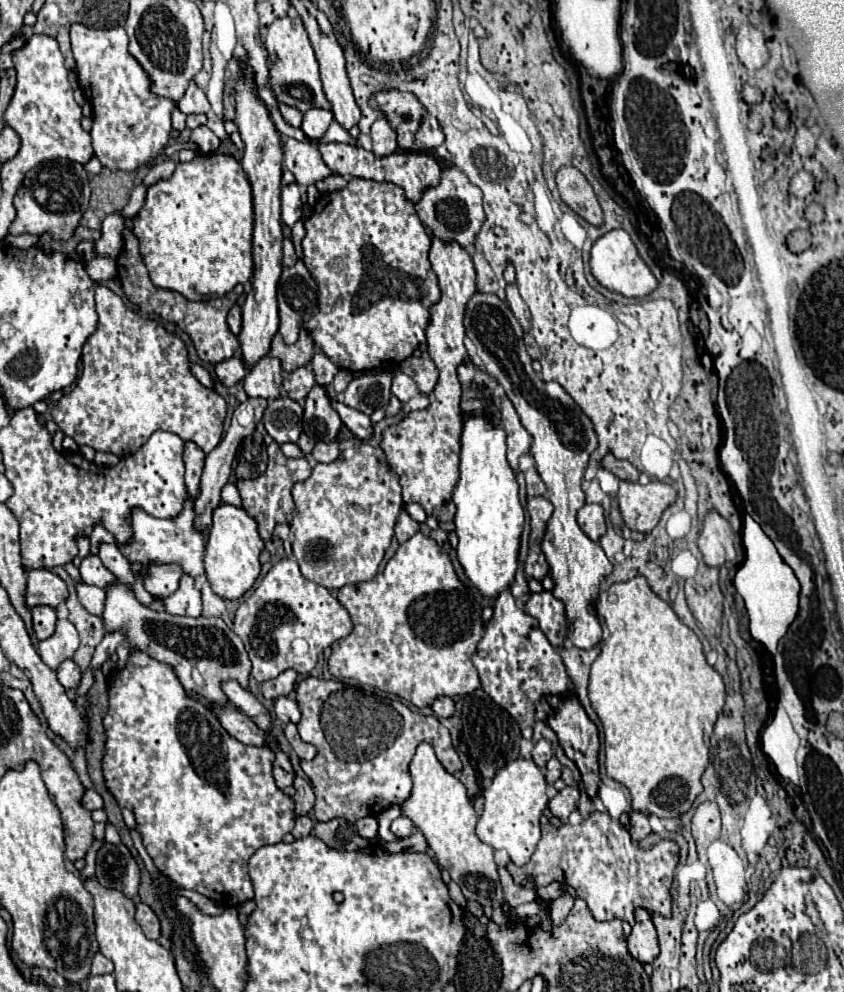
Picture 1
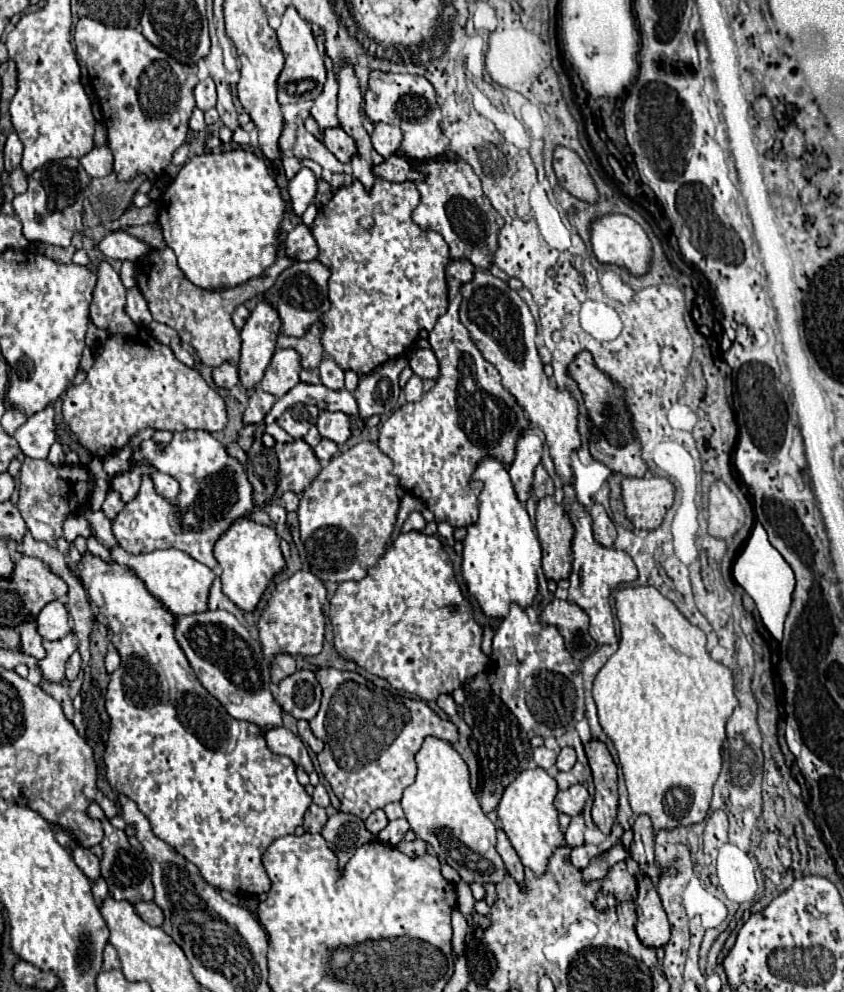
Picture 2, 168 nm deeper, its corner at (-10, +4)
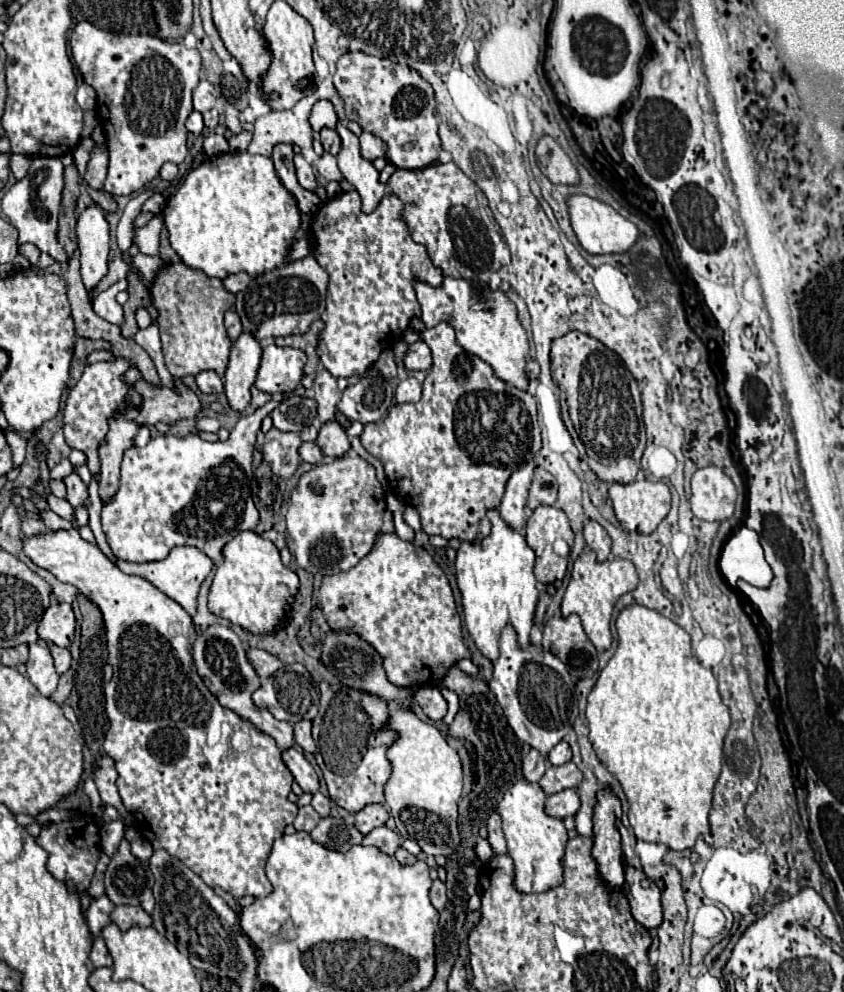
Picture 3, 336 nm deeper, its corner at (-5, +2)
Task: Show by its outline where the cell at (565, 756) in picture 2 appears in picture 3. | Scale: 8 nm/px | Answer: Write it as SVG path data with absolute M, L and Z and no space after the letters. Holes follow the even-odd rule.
M559 742L551 752L549 752L549 762L553 764L553 766L561 766L561 764L565 764L565 762L569 762L571 760L571 748L569 748L569 744L567 742Z

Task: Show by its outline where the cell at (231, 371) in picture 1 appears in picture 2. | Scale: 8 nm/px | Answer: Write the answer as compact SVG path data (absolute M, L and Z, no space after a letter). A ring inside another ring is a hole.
M224 362L222 366L212 370L212 380L218 388L232 388L238 384L238 368L234 364Z

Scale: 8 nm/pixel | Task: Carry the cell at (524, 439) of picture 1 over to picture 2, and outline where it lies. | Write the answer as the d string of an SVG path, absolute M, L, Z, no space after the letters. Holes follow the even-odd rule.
M534 428L524 430L518 440L518 446L516 446L516 458L508 470L516 496L520 498L522 504L526 504L526 500L530 498L534 468L540 464L540 456L542 456L540 436L536 434Z

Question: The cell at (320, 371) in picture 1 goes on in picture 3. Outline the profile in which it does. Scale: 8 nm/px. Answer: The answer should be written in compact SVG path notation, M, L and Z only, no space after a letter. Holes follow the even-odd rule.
M321 368L317 372L317 378L315 378L315 384L313 384L311 392L313 392L313 398L319 404L317 406L317 418L321 422L333 420L337 404L341 400L341 392L337 388L337 380L325 368Z

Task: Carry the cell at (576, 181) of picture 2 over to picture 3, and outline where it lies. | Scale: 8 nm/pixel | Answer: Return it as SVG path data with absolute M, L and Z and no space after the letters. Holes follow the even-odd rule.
M543 136L537 144L537 160L541 172L553 182L553 184L567 184L567 186L577 186L579 184L579 174L565 154L565 150L551 138Z

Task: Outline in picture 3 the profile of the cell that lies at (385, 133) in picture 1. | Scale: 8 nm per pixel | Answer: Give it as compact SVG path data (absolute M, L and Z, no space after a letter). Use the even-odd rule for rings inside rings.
M363 132L363 134L359 136L359 140L361 140L361 154L363 154L363 158L375 160L375 158L379 158L379 156L385 156L387 146L383 144L383 140L381 140L379 136L375 136L375 134L371 134L371 132Z

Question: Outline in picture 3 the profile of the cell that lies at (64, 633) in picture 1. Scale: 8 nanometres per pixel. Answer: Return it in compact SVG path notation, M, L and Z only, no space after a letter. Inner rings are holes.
M35 642L29 646L29 660L27 660L27 678L43 696L51 696L57 688L57 672L53 664L51 650L45 642Z

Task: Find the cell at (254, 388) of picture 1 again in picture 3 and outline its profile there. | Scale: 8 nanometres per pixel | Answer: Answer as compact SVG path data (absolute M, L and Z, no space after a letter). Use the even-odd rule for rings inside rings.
M269 344L263 348L261 366L255 386L271 396L293 392L303 378L305 354L295 348L279 348Z

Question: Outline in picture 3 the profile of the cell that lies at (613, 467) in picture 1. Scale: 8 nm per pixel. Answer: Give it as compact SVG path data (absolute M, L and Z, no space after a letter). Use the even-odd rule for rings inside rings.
M569 332L567 336L551 344L551 376L553 376L553 382L559 386L561 402L565 398L565 402L569 404L571 422L585 448L587 466L605 482L619 482L619 484L633 482L639 472L641 454L645 448L645 426L641 420L641 396L639 396L637 382L627 372L619 356L587 334Z

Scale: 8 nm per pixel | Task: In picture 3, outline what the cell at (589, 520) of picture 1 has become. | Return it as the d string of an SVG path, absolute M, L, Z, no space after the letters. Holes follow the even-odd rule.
M587 520L587 522L585 522L585 530L583 530L583 534L585 534L585 542L587 542L587 546L589 546L591 550L595 550L597 560L599 560L599 562L607 560L609 554L611 554L611 538L609 538L607 530L605 530L599 522L595 522L595 520Z

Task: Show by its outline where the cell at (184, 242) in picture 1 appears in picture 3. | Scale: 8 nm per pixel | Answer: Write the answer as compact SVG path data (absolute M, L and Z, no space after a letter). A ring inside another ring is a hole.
M227 152L193 168L185 176L177 192L167 200L163 220L165 228L169 230L169 242L173 250L181 256L181 260L189 268L201 270L209 278L219 280L225 280L227 276L237 274L241 270L245 270L251 276L257 276L281 266L287 258L289 240L295 238L301 224L297 204L277 178L271 158L253 156L247 152Z

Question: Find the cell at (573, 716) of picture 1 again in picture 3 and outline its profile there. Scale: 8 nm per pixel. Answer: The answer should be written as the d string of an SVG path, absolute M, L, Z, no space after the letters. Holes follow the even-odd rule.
M601 788L597 792L597 804L593 808L593 856L599 864L599 874L603 880L617 888L625 882L621 866L621 834L619 834L621 802L611 788Z

